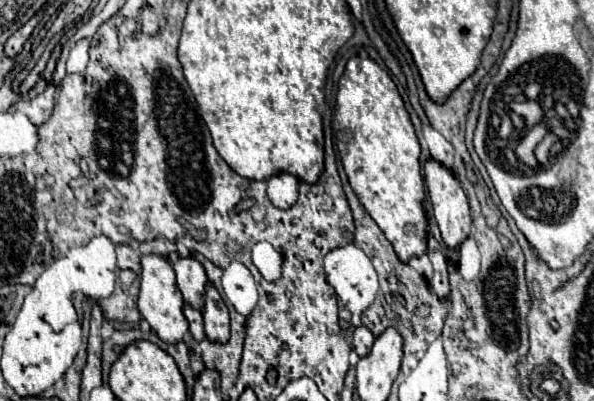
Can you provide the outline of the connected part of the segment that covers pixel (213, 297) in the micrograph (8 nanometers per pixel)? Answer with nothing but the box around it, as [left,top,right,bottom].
[203,284,229,344]

